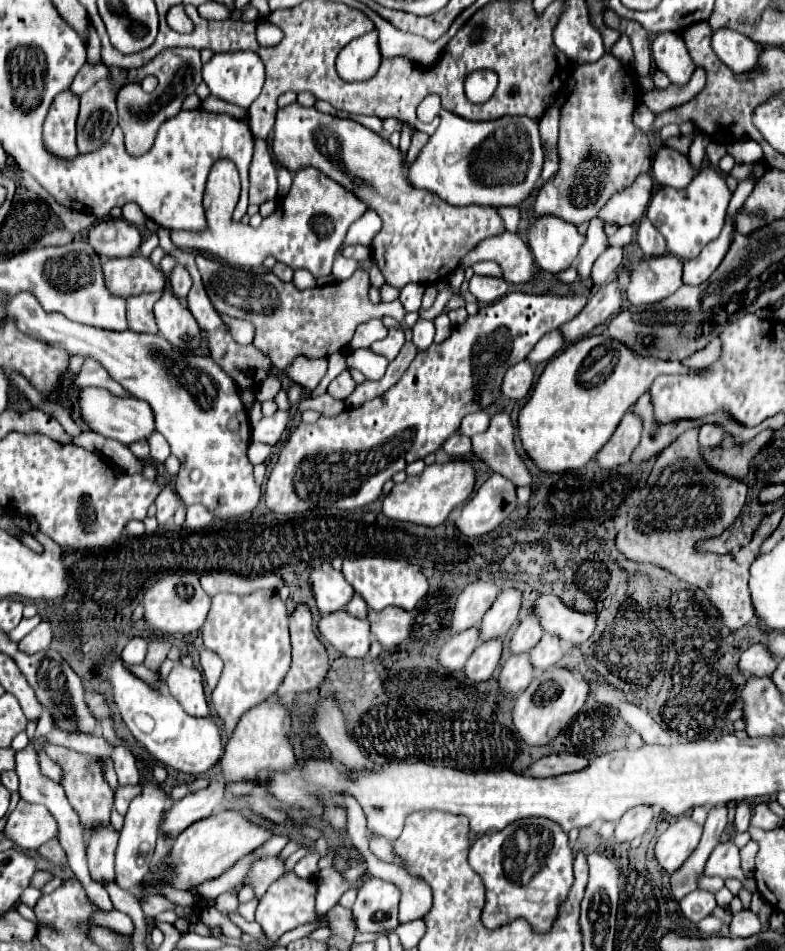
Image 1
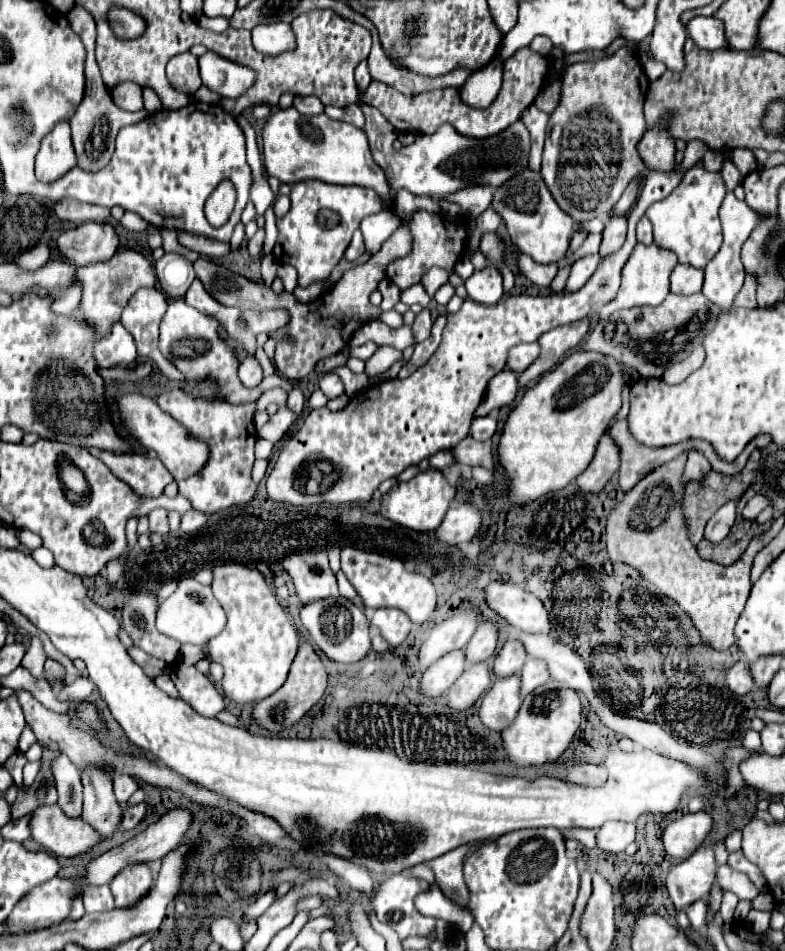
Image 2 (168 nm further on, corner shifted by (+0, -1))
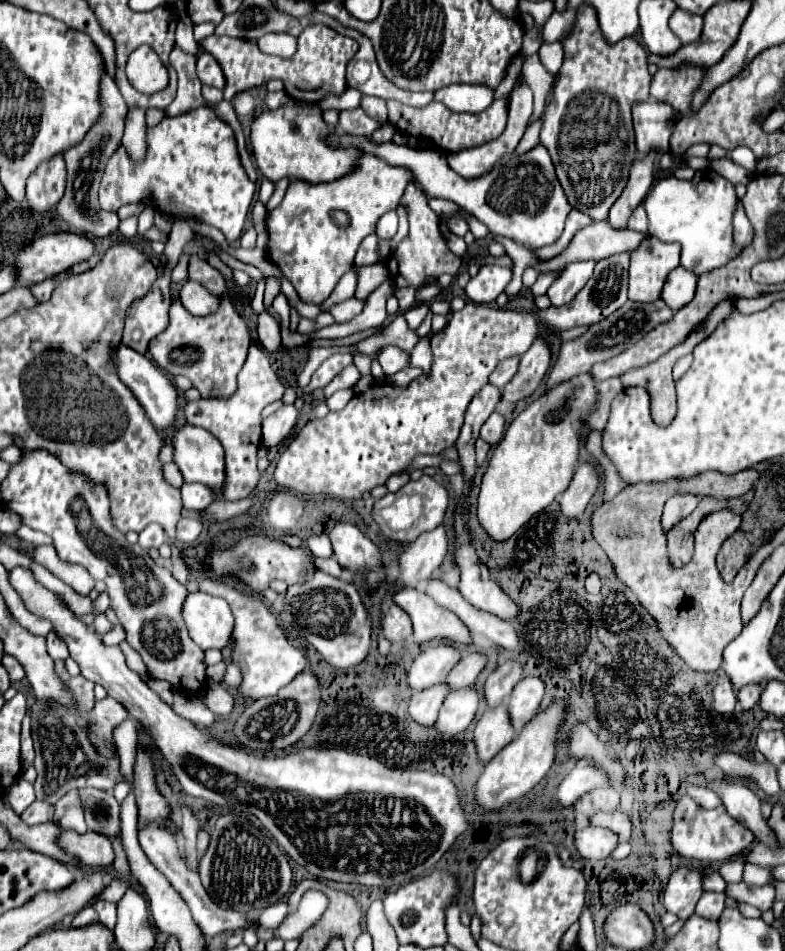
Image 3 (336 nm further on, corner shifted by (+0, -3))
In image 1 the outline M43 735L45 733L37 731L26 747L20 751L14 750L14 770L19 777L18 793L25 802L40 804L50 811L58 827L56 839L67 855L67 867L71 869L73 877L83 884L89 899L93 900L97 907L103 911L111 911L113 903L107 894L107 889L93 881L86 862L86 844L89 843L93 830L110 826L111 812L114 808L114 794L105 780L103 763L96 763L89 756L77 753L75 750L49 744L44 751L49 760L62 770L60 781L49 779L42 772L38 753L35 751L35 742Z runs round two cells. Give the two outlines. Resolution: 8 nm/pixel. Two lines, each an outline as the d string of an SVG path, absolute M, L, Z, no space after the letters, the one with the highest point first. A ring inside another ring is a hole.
M37 731L37 733L34 734L35 737L33 737L33 740L29 741L26 747L22 748L20 751L14 750L14 770L15 773L17 773L17 777L19 777L18 793L20 798L25 800L25 802L40 804L50 811L58 827L56 839L59 840L59 844L63 847L67 855L67 867L71 869L73 877L77 878L78 881L83 884L89 899L93 900L93 903L96 903L97 907L101 908L103 911L111 911L113 909L113 903L107 894L107 889L105 889L103 885L94 882L88 871L86 844L84 844L83 839L84 830L82 830L79 816L77 816L77 812L71 808L69 800L67 796L65 796L65 791L60 783L49 779L41 770L38 753L35 751L35 742L39 737L43 737L43 735L45 735L45 733L39 733L39 731Z
M49 744L44 751L49 760L62 770L62 777L58 782L63 787L71 808L79 816L84 830L84 844L88 844L95 828L110 826L111 812L114 808L114 794L105 780L103 763L96 763L89 756L54 744Z

